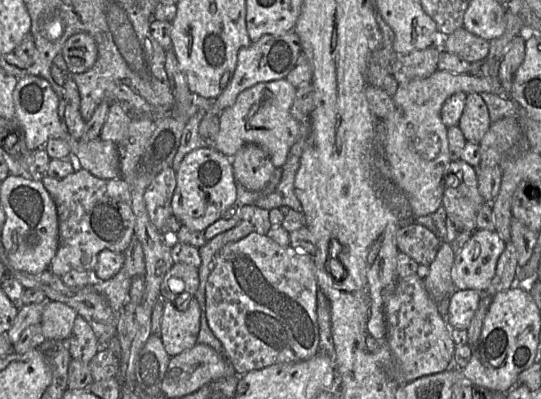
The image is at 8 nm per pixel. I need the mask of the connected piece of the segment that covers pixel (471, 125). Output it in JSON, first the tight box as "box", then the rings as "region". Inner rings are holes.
{"box":[458,93,490,144],"region":[[[469,93],[458,122],[466,141],[479,144],[490,126],[487,105],[478,93]]]}

